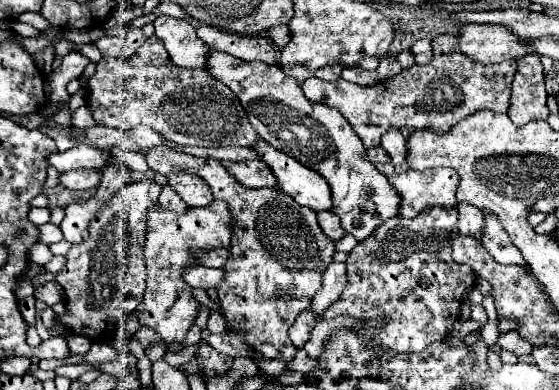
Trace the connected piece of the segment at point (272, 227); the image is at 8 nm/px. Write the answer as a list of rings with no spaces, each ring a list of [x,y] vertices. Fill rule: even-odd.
[[[168,147],[148,149],[144,157],[150,169],[160,175],[184,171],[202,177],[212,189],[214,199],[228,203],[236,227],[228,247],[232,259],[224,267],[224,279],[216,285],[220,311],[230,331],[244,331],[242,341],[254,351],[266,359],[292,359],[296,347],[288,339],[288,329],[296,321],[296,315],[310,307],[310,299],[320,289],[324,269],[332,263],[334,255],[334,241],[320,229],[316,213],[296,205],[280,189],[246,189],[216,159],[194,157]]]

